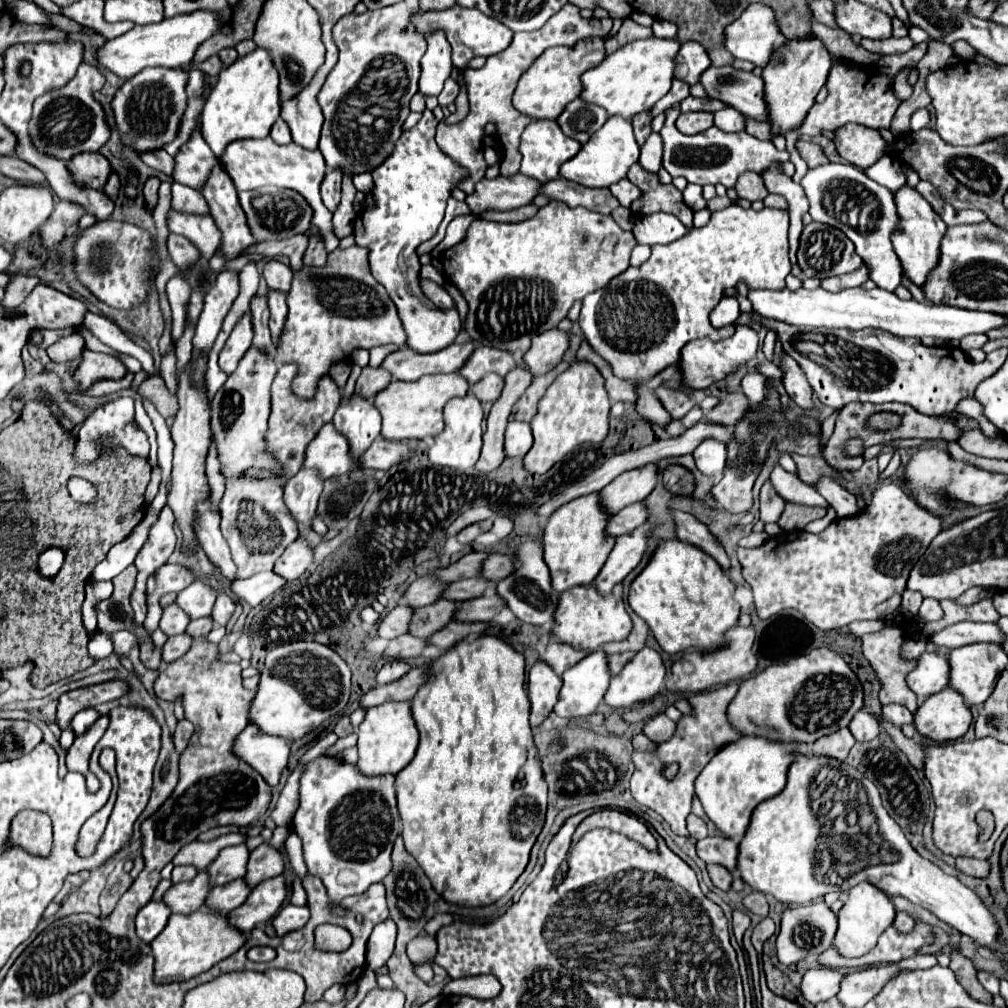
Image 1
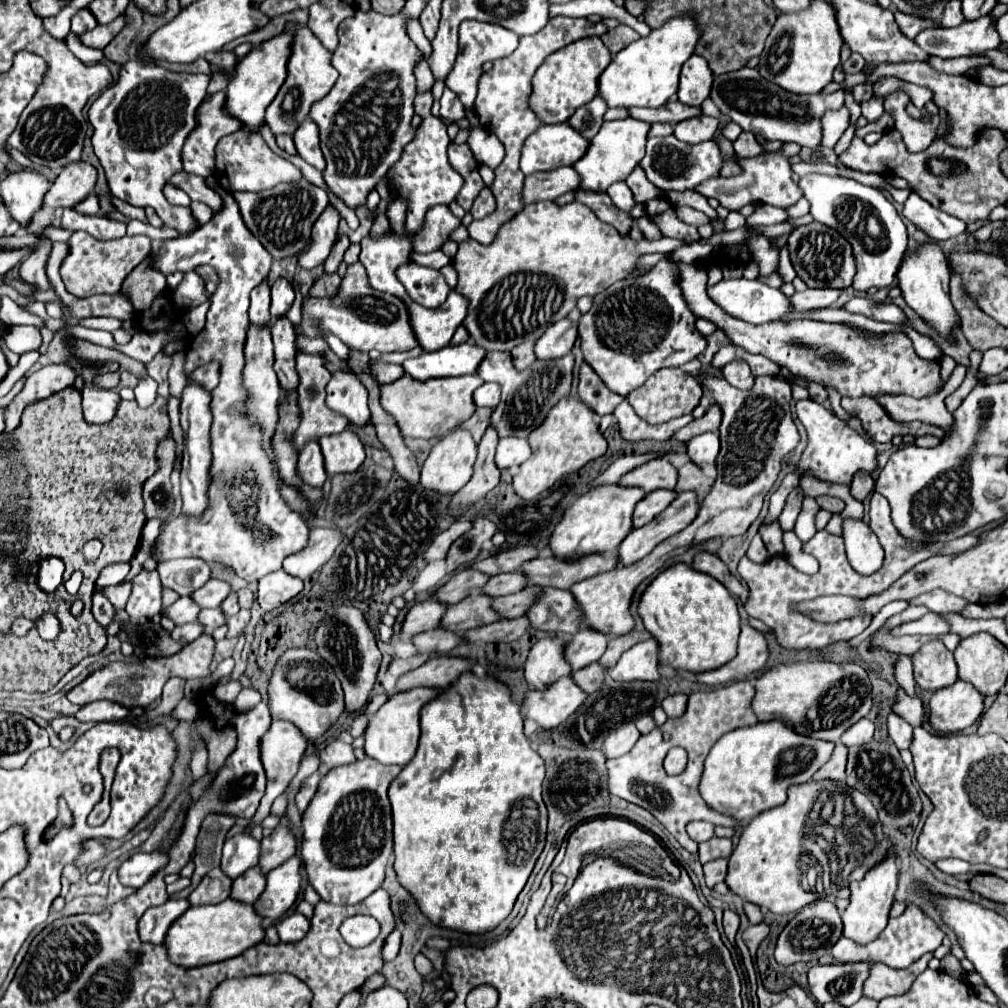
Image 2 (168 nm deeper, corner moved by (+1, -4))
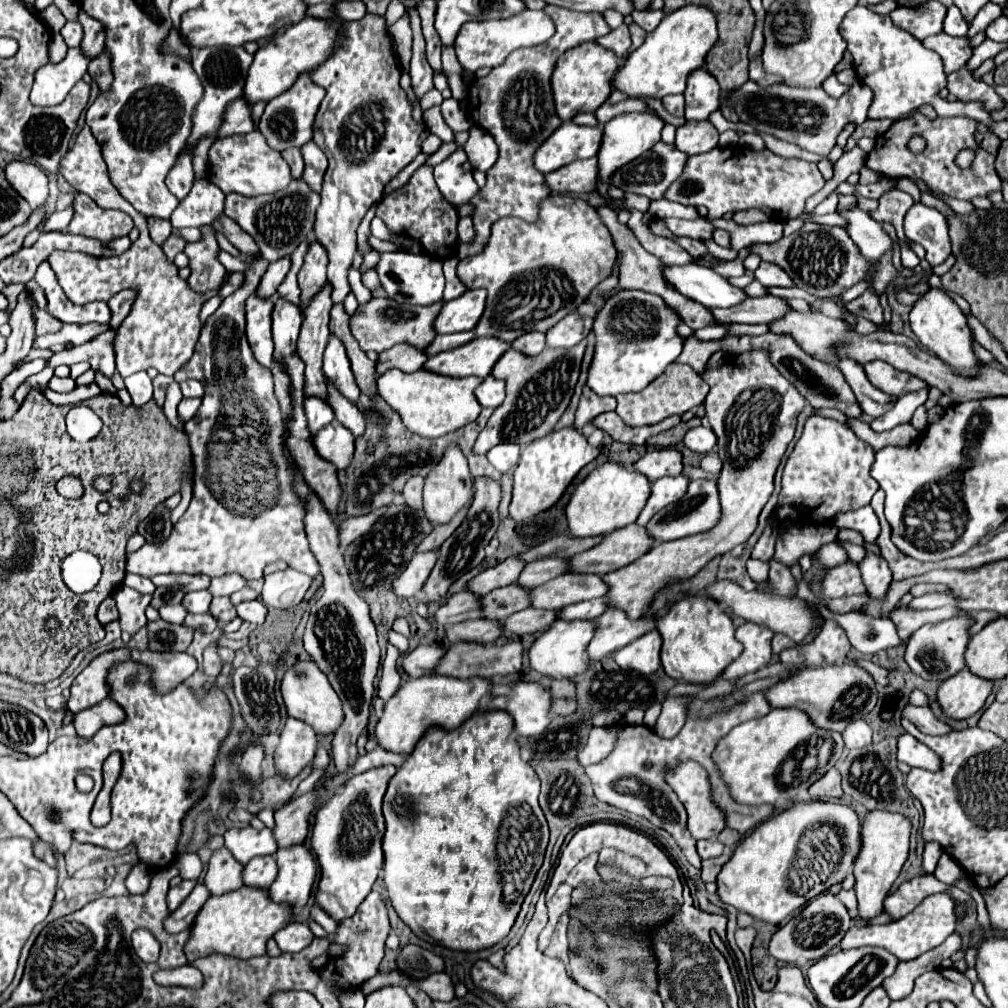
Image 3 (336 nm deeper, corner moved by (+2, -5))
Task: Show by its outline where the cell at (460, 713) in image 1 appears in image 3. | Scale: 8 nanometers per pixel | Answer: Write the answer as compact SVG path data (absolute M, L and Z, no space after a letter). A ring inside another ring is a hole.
M483 712L467 718L459 728L455 730L441 730L441 728L429 728L425 736L417 742L415 750L409 754L409 758L403 762L401 768L397 768L397 774L391 778L385 800L383 800L383 816L385 816L385 834L383 834L383 882L389 894L389 900L397 912L397 916L413 930L415 936L429 944L441 944L451 950L461 950L461 952L479 952L485 948L495 946L501 942L511 926L515 924L515 918L521 910L521 904L525 896L531 890L531 884L535 880L537 870L543 864L545 848L549 842L549 828L547 820L537 804L539 796L539 778L535 770L521 758L519 744L515 740L513 732L513 722L509 714L503 712ZM529 806L529 812L509 812L513 808Z

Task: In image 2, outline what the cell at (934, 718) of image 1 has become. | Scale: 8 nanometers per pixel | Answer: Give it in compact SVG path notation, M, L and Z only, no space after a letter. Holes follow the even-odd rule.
M964 681L938 689L930 699L930 725L934 731L952 735L970 727L982 713L982 695Z

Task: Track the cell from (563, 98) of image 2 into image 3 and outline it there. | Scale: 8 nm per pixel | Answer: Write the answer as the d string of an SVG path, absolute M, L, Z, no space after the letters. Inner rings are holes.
M585 42L567 50L555 66L551 86L555 94L555 108L563 122L571 120L579 112L595 112L613 90L613 76L619 68L617 56L611 50L605 50L597 42Z

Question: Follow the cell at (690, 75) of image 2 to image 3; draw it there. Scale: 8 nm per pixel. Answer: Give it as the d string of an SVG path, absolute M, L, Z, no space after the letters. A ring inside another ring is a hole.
M695 70L687 80L685 90L685 118L707 120L711 112L721 106L721 88L707 70Z

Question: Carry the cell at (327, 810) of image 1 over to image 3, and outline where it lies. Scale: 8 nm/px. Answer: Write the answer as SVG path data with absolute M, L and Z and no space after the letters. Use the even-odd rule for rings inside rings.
M381 766L353 776L315 816L311 844L321 866L321 880L315 898L335 922L351 918L357 912L379 876L383 866L381 838L385 830L381 802L395 772L395 766Z

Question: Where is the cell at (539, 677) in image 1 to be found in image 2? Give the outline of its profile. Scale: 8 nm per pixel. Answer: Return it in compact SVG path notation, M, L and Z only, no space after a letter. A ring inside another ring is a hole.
M556 637L540 639L532 647L528 661L524 665L526 683L534 691L548 689L550 685L554 685L560 677L566 677L568 673L572 673L572 667L568 665L564 657L564 643Z

